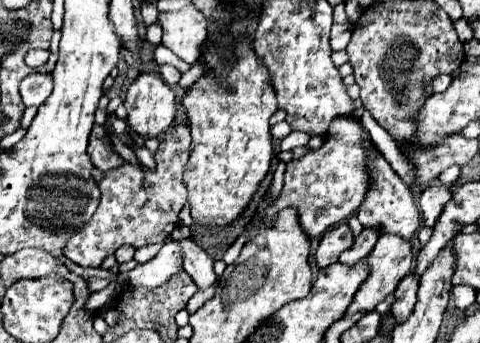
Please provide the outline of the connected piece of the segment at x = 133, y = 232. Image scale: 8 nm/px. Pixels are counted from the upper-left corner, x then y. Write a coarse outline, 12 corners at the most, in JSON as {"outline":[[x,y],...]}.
{"outline":[[187,125],[157,169],[107,171],[101,203],[65,257],[99,267],[121,245],[161,243],[187,201]]}

